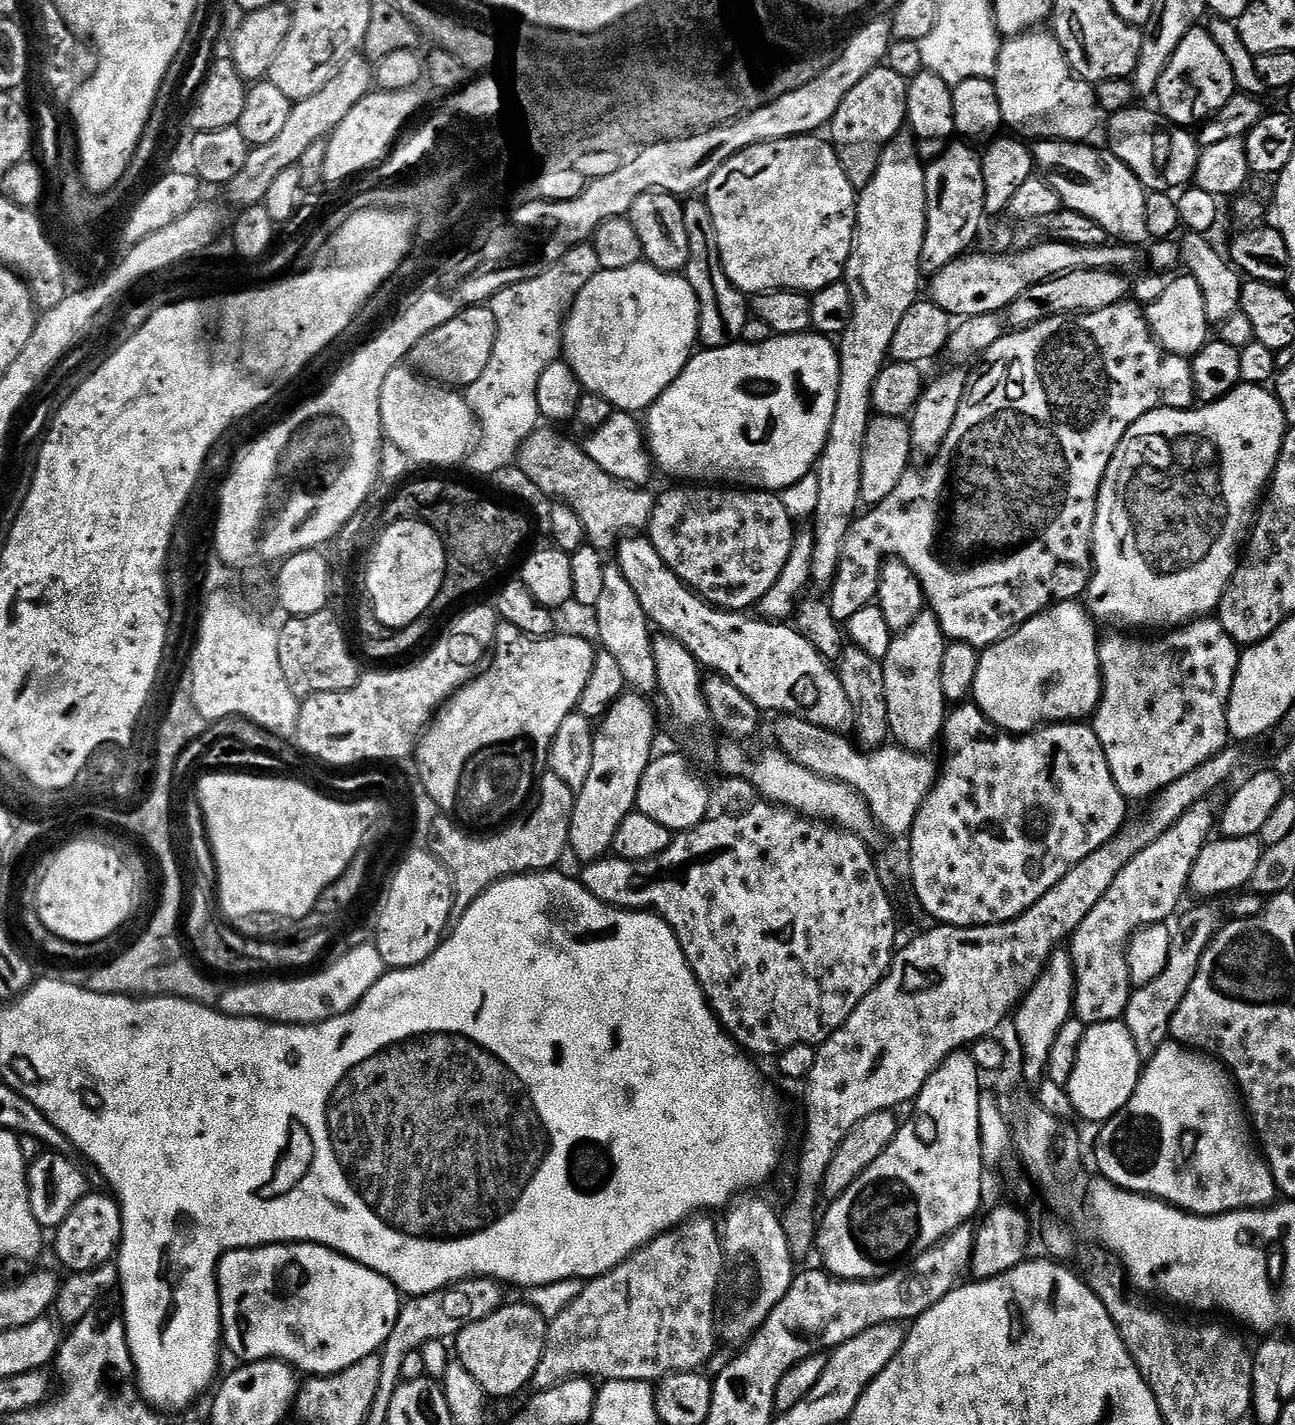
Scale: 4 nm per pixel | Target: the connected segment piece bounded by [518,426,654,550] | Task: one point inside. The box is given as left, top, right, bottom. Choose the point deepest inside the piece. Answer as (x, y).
(609, 509)

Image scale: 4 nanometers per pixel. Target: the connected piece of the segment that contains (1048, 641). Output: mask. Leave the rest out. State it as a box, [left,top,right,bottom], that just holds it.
[971,600,1104,734]

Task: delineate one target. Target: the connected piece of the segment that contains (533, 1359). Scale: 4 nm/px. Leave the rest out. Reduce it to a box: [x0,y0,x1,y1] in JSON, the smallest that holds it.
[454,1302,549,1398]

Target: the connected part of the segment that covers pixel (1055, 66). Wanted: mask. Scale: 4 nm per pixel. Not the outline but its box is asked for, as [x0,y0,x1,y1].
[993,30,1096,143]

